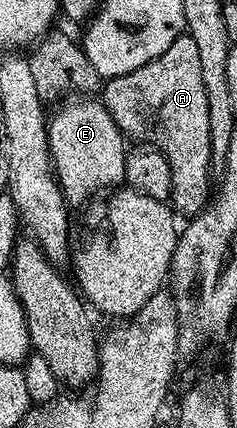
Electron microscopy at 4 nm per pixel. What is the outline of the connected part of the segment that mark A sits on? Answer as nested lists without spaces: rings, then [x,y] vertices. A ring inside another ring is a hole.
[[[181,35],[166,47],[166,51],[162,51],[162,55],[158,55],[158,59],[142,63],[138,71],[107,78],[102,85],[102,100],[125,138],[137,137],[137,142],[160,150],[166,163],[170,163],[171,208],[177,214],[185,213],[185,218],[195,217],[210,200],[208,180],[213,180],[214,174],[210,155],[210,111],[206,108],[206,87],[202,84],[202,66],[194,39]]]

